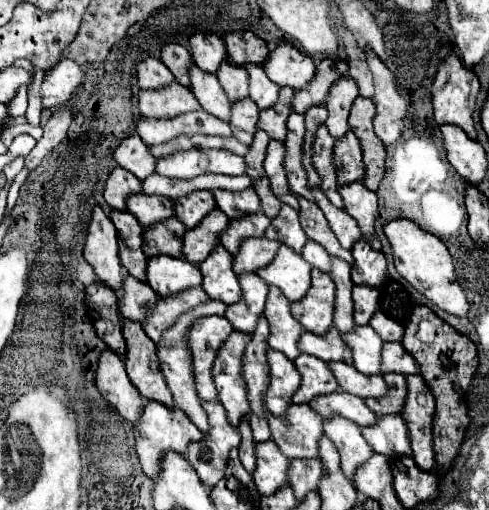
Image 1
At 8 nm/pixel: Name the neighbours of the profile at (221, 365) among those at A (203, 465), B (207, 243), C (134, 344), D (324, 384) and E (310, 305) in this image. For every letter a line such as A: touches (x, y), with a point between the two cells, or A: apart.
A: touches (226, 416)
B: apart
C: apart
D: apart
E: apart

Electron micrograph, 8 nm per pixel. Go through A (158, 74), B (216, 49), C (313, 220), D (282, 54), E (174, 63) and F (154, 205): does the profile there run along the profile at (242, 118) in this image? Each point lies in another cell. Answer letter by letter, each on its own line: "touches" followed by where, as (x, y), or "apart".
A: apart
B: apart
C: apart
D: apart
E: apart
F: apart

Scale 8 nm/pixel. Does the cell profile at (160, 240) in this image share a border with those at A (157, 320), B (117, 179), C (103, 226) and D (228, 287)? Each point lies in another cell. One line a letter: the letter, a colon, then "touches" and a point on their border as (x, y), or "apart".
A: apart
B: apart
C: apart
D: apart

